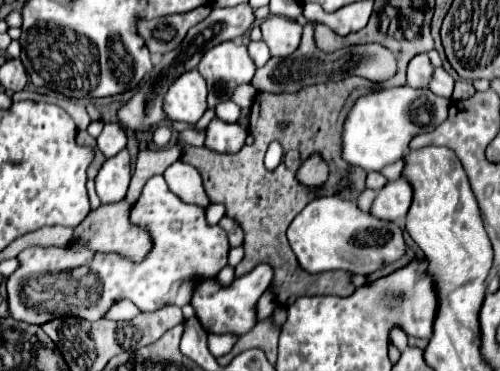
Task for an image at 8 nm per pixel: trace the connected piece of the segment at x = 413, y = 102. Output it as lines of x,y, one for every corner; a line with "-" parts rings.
407,85
361,95
343,123
341,157
365,171
381,171
385,165
399,161
407,153
409,141
417,133
431,131
437,123
443,123
449,103
449,99
441,99
429,89
411,89

